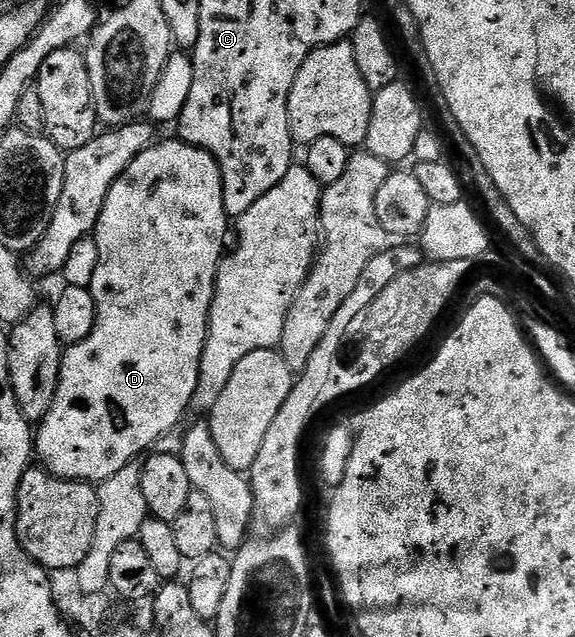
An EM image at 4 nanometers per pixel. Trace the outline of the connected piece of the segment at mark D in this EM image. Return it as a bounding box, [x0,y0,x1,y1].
[33,136,229,484]

